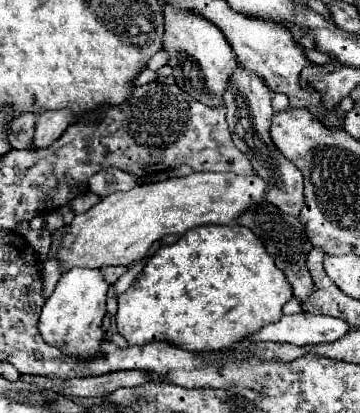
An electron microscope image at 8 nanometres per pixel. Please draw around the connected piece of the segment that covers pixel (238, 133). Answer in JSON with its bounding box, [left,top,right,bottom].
[225,66,305,216]

